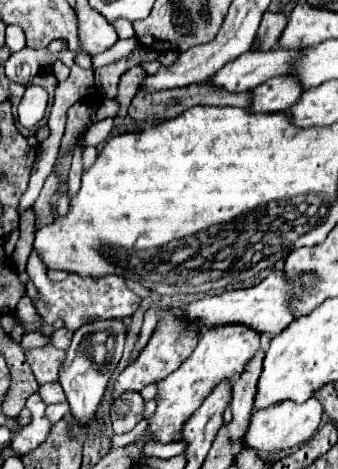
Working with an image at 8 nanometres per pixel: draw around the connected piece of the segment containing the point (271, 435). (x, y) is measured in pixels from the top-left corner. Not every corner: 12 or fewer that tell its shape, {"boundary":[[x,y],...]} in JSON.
{"boundary":[[318,399],[256,411],[244,447],[280,453],[318,429]]}

